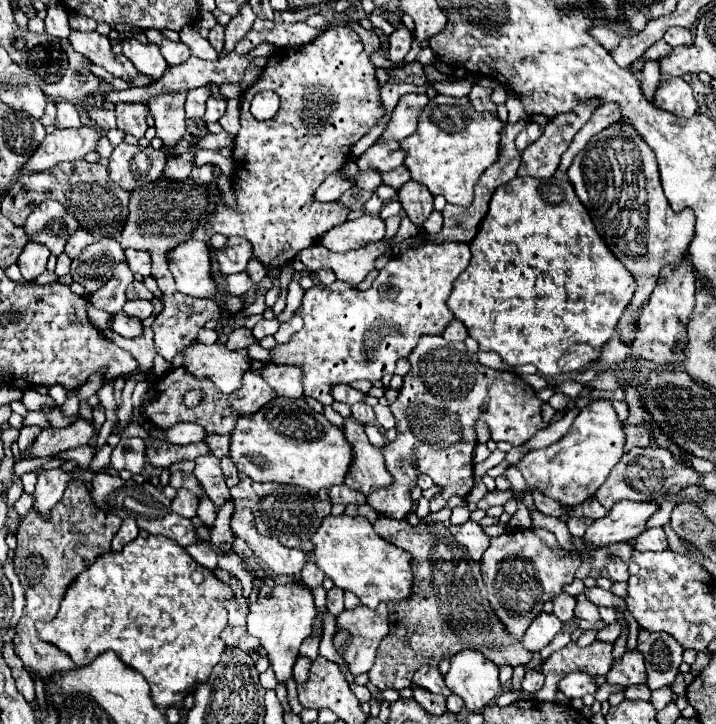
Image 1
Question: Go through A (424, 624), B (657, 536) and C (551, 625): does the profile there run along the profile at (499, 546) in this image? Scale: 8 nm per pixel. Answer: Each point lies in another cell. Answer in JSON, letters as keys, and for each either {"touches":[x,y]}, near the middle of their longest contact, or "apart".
{"A":{"touches":[492,608]},"B":"apart","C":{"touches":[530,625]}}

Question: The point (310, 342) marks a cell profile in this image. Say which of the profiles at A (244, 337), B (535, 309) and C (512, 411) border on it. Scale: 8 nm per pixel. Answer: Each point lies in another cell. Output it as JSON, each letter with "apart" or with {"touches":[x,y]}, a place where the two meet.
{"A":"apart","B":{"touches":[454,282]},"C":{"touches":[418,340]}}

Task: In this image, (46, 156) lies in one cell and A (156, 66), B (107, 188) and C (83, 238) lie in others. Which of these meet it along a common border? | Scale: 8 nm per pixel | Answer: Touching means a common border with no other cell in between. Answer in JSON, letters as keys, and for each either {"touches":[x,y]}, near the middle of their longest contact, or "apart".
{"A":"apart","B":{"touches":[46,170]},"C":"apart"}

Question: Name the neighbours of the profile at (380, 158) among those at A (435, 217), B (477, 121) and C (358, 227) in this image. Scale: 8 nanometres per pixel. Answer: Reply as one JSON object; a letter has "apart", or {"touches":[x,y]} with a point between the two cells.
{"A":"apart","B":{"touches":[403,152]},"C":"apart"}

